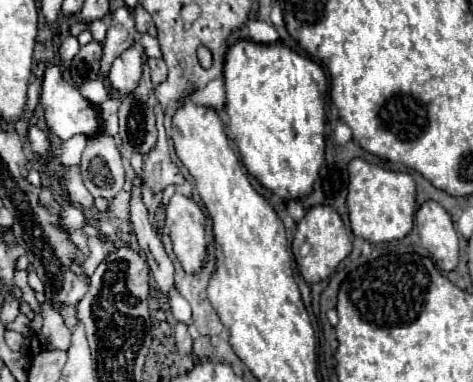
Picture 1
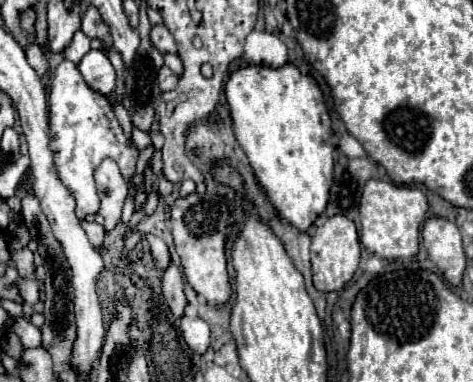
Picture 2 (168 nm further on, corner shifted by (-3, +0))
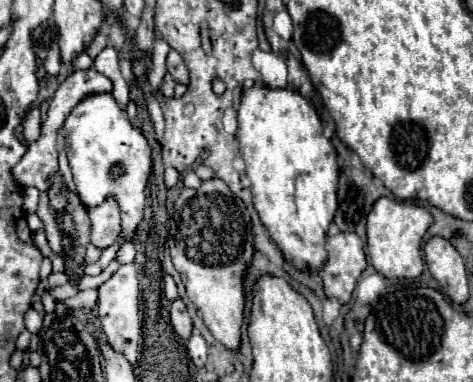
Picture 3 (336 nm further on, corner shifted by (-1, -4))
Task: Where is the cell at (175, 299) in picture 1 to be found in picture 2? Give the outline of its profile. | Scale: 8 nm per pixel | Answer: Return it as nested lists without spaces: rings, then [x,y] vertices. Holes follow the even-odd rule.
[[[183,314],[181,320],[179,320],[179,328],[181,328],[181,334],[187,342],[187,346],[195,352],[195,354],[203,354],[211,342],[209,338],[209,326],[201,320],[201,318],[193,318],[189,314]]]

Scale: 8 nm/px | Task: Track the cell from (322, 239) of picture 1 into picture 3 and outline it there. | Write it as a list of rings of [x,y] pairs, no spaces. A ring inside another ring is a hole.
[[[341,232],[327,238],[327,264],[319,270],[323,290],[329,298],[347,304],[361,272],[367,268],[363,242],[355,232]]]

